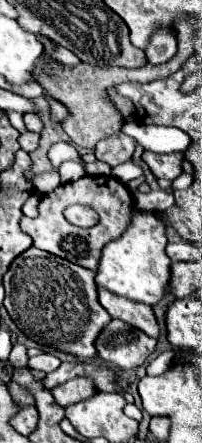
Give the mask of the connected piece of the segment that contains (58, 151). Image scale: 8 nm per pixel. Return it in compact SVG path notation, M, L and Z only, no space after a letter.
M66 142L53 144L51 151L49 151L49 159L51 159L51 163L55 167L59 167L59 165L68 160L76 160L77 163L81 163L85 167L85 161L82 161L79 152Z

